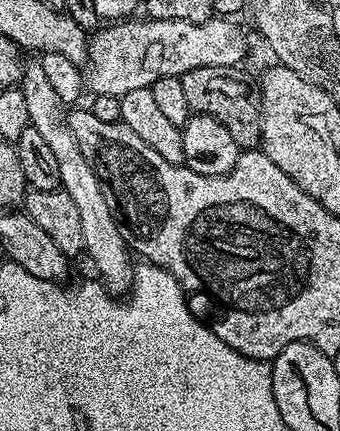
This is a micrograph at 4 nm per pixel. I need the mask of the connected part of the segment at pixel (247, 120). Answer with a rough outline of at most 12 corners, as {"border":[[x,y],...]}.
{"border":[[232,66],[181,75],[195,114],[242,148],[261,141],[259,94]]}

